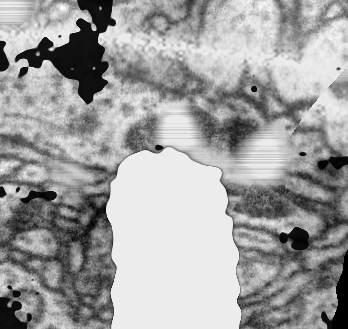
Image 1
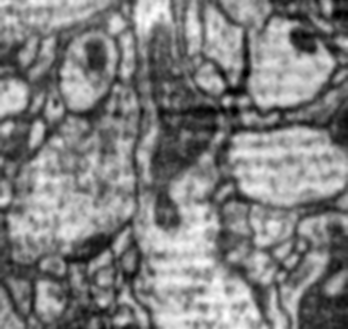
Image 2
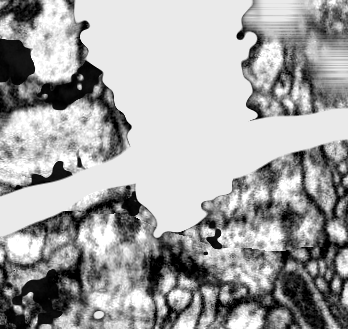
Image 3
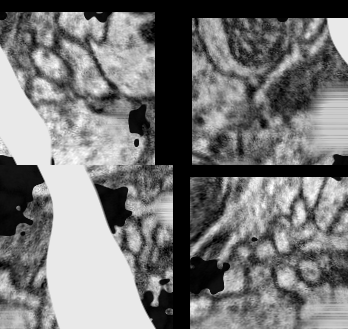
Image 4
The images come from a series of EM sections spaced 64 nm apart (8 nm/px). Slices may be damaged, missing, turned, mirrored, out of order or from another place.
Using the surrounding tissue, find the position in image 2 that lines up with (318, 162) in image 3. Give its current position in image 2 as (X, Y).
(19, 137)

